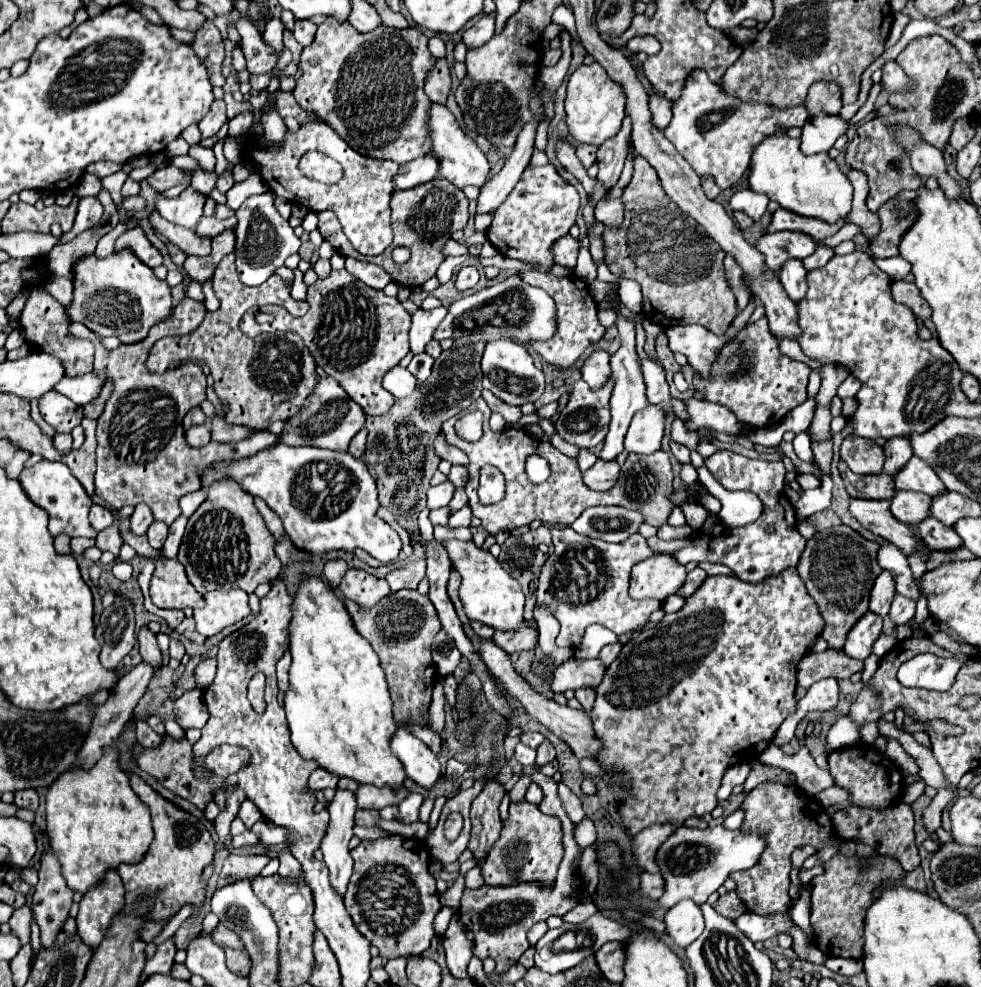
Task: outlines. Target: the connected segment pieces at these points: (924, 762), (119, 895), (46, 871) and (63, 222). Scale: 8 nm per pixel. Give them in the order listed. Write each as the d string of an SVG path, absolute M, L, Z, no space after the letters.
M880 718L878 722L880 722L880 734L898 738L900 744L902 744L902 748L904 748L904 750L918 762L920 776L924 778L924 782L926 782L928 786L932 786L932 788L936 788L936 790L938 790L938 788L952 788L952 790L954 790L954 786L948 784L948 780L946 780L942 768L938 766L938 762L936 762L932 750L920 746L910 734L898 730L894 724L888 724L888 722L882 720L882 718Z
M110 870L106 880L84 894L80 902L80 912L76 918L78 936L92 950L104 940L114 916L118 916L124 908L124 884L116 870Z
M50 846L40 860L38 876L40 880L34 888L32 912L34 912L34 922L40 928L42 946L52 948L56 936L62 932L64 922L70 916L74 892L68 888L60 872L60 862L56 860L56 854L52 852Z
M74 200L68 208L60 206L50 206L44 210L36 210L30 204L18 202L12 204L8 214L2 220L2 234L14 234L14 232L50 232L50 226L58 222L64 232L70 232L76 216L76 206L78 200Z

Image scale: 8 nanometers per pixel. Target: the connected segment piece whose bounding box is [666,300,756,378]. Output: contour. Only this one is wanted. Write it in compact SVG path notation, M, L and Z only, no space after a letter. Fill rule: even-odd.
M752 300L742 310L742 314L738 314L738 322L732 324L730 330L722 336L716 336L714 332L710 332L708 328L704 328L700 324L666 328L666 336L670 340L670 350L684 354L688 358L688 364L694 368L694 372L698 376L710 378L710 368L712 368L712 360L716 360L716 352L720 352L720 348L728 340L732 340L732 336L736 332L740 332L740 328L748 322L754 308L756 308L756 302Z

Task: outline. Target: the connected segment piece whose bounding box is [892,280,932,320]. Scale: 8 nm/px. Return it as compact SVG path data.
M898 280L892 284L892 298L908 306L914 312L914 316L920 320L928 320L932 316L932 308L928 306L928 302L924 302L918 288L906 280Z

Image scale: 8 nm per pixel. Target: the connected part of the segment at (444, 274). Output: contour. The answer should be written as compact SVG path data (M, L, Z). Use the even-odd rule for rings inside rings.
M466 254L459 257L448 257L444 262L439 266L436 272L436 277L438 278L440 284L447 283L453 275L455 267L459 264L465 263L471 259L470 254Z

